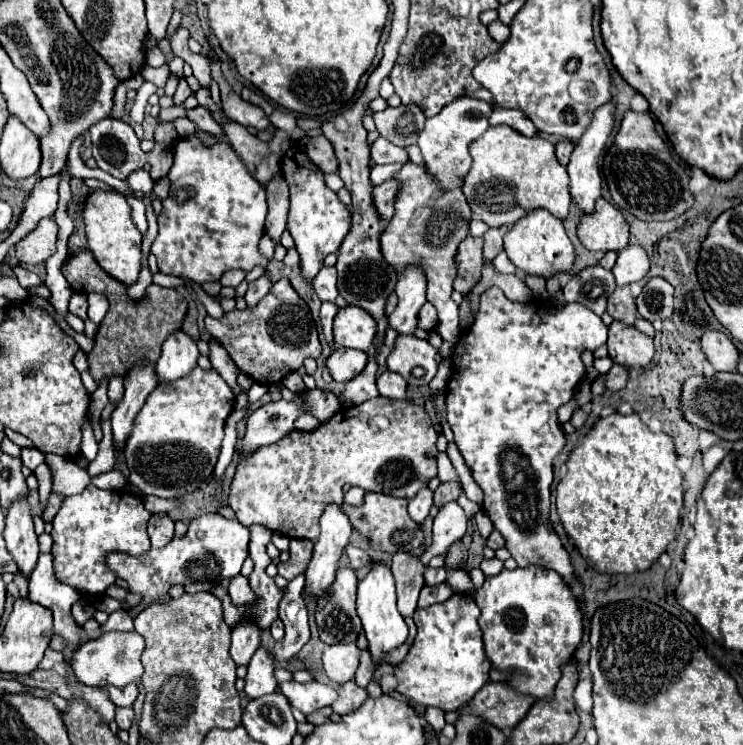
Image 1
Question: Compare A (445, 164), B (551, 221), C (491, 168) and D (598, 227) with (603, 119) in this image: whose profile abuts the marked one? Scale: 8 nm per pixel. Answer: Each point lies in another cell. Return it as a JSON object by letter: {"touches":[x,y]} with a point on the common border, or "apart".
{"A":"apart","B":"apart","C":{"touches":[568,183]},"D":{"touches":[594,208]}}

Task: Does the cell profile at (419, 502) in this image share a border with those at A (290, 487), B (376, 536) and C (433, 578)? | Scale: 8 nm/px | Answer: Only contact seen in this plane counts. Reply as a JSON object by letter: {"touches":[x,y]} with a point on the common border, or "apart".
{"A":{"touches":[417,492]},"B":{"touches":[409,515]},"C":"apart"}

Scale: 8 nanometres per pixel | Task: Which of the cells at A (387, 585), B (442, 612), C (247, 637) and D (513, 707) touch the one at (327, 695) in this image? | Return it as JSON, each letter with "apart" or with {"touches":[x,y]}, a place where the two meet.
{"A":"apart","B":"apart","C":"apart","D":"apart"}

